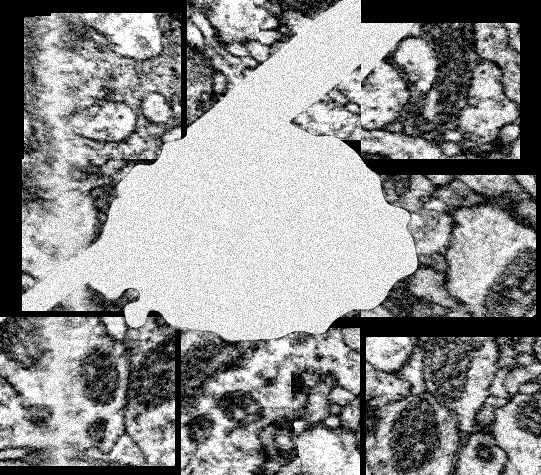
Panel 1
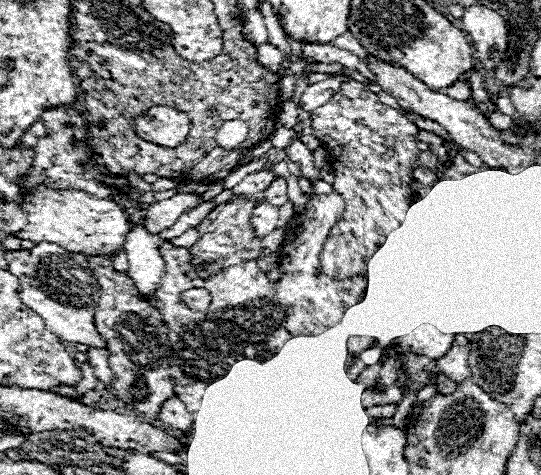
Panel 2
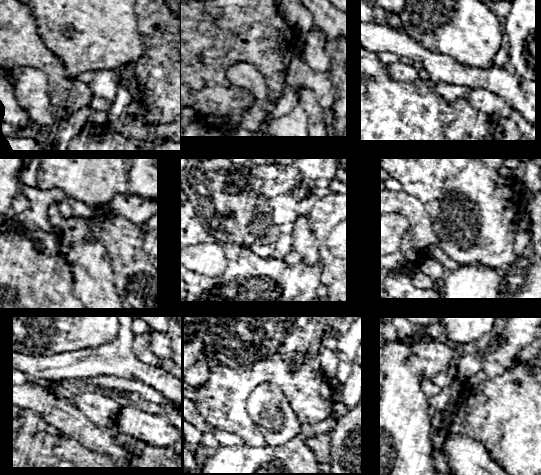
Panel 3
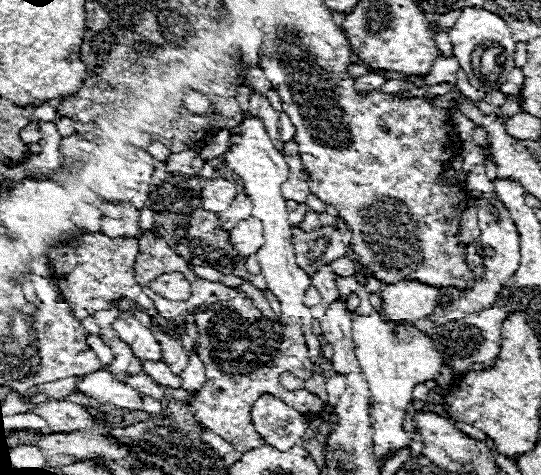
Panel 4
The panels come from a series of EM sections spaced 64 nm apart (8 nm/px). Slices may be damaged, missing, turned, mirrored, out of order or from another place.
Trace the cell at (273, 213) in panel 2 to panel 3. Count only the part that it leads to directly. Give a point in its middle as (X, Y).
(284, 207)

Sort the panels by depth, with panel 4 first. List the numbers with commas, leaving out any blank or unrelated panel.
4, 3, 2, 1

